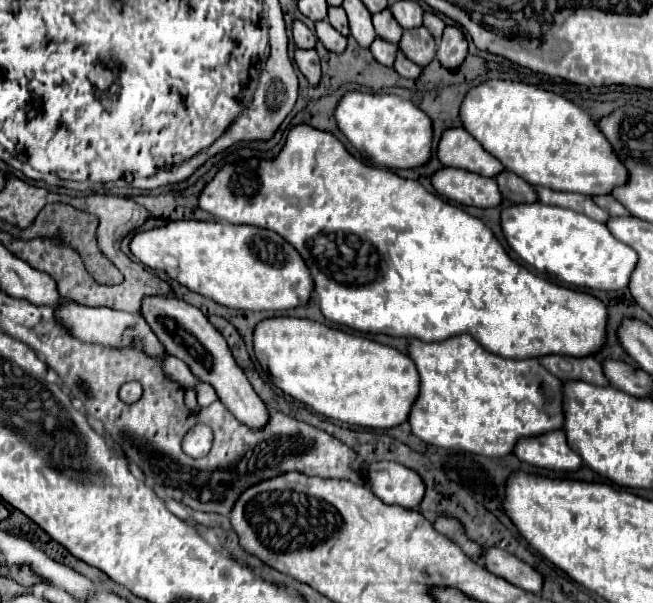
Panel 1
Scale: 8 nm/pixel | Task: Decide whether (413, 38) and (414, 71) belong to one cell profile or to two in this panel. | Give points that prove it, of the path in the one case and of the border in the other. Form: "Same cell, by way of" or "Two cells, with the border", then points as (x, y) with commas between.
Two cells, with the border (398, 47), (410, 61), (413, 61), (421, 68)

